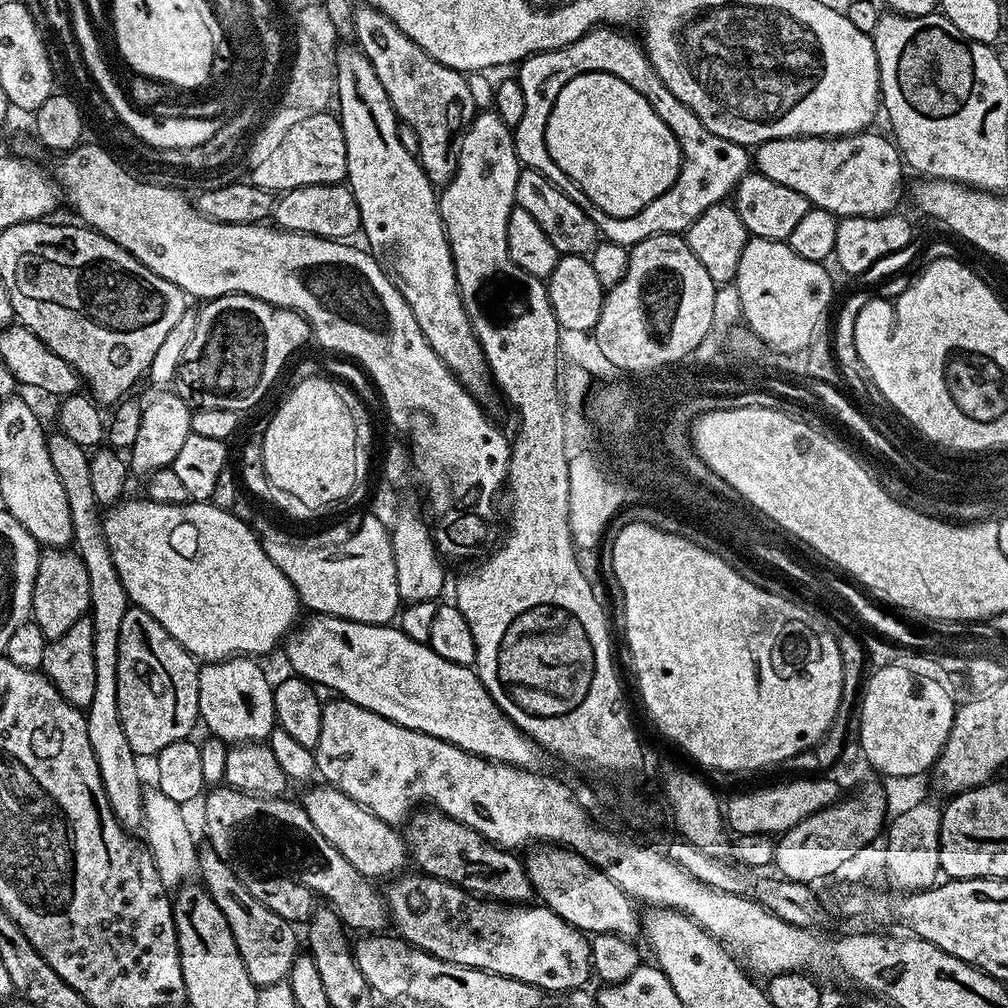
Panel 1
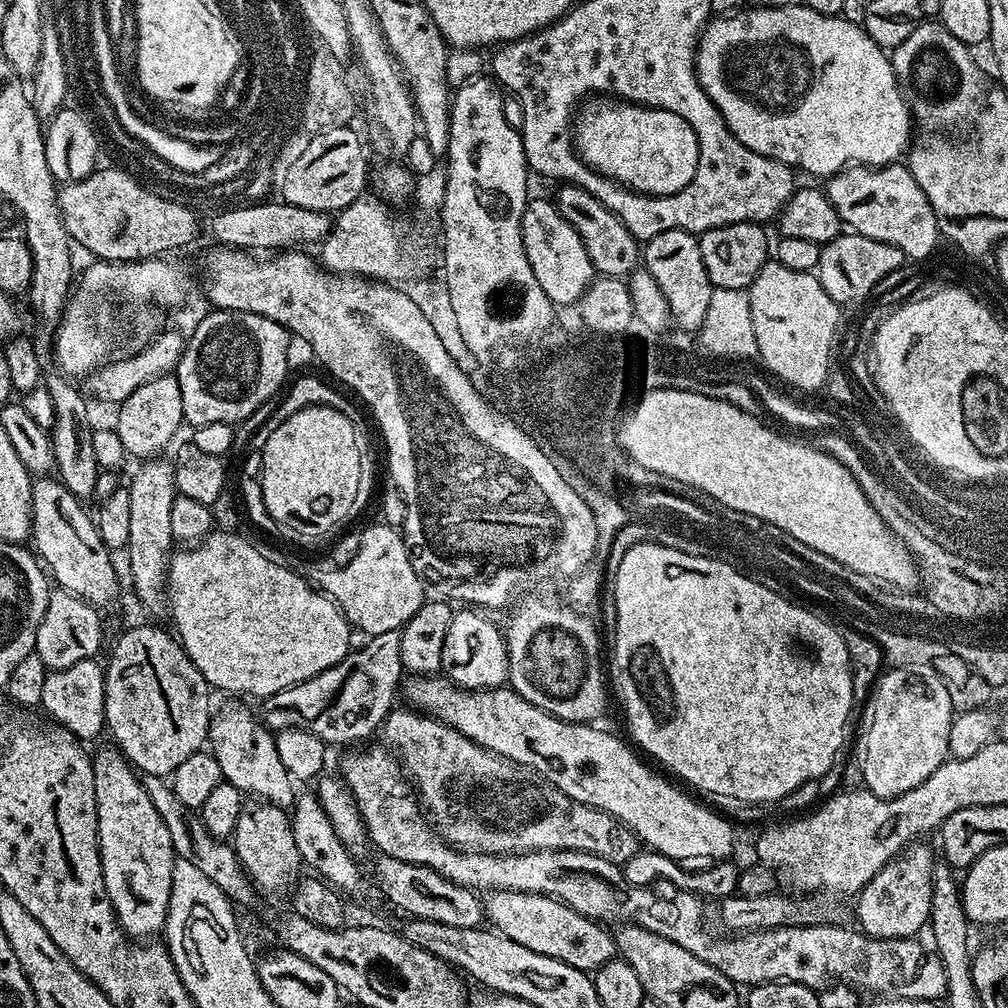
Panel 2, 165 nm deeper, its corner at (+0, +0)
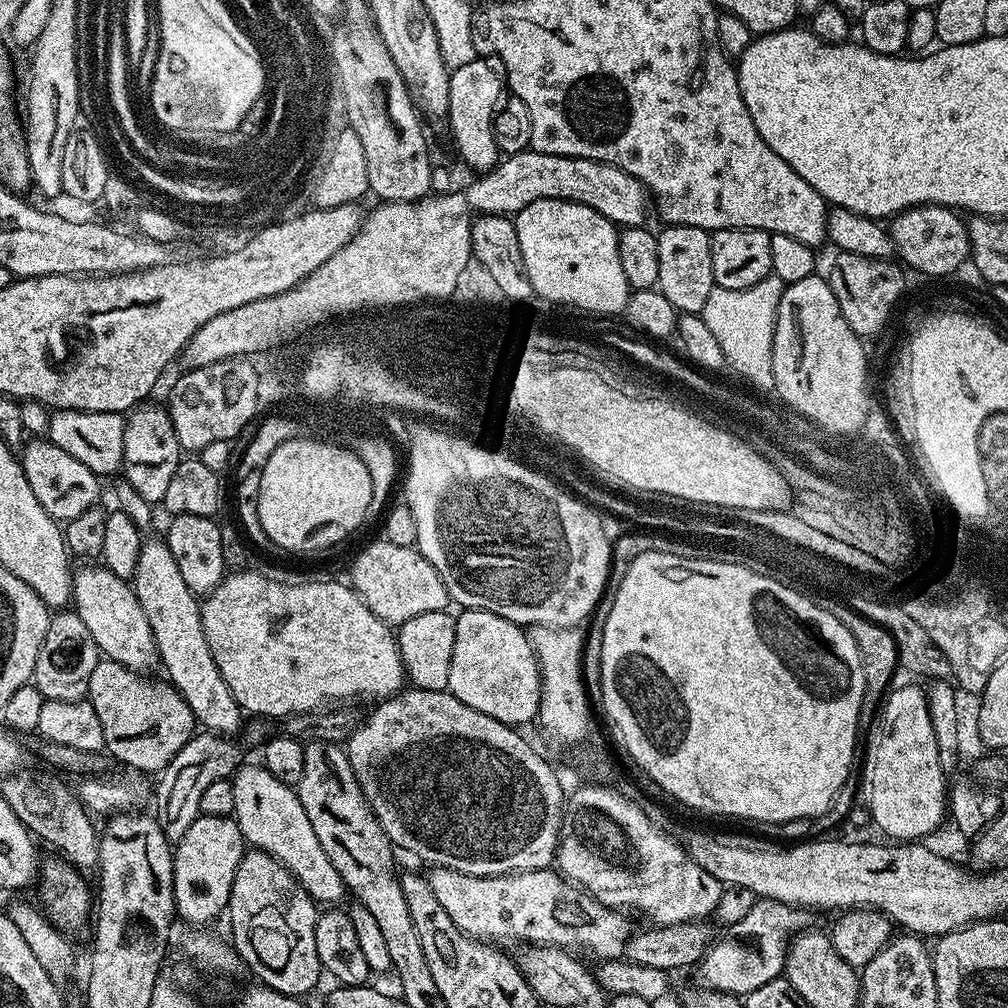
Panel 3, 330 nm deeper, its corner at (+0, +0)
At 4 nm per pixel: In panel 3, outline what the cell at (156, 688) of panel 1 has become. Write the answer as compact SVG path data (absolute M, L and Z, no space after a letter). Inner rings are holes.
M101 658L98 666L94 666L94 674L90 674L86 699L94 706L94 714L98 714L98 722L102 722L107 755L121 760L128 768L159 774L171 762L174 754L178 754L178 750L182 750L182 746L186 746L186 742L192 739L198 725L190 706L184 701L179 690L167 679L151 680L152 678L151 675L141 674L122 666L117 660Z

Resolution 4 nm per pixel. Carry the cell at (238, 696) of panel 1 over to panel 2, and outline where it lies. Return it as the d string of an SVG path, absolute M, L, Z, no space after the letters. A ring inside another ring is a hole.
M236 703L240 704L228 704L221 712L219 709L213 715L212 723L208 725L210 751L216 757L218 766L222 766L224 780L233 784L240 793L259 798L265 804L291 809L294 803L294 781L278 758L275 735L260 723L253 709L251 712L244 705L247 703Z

